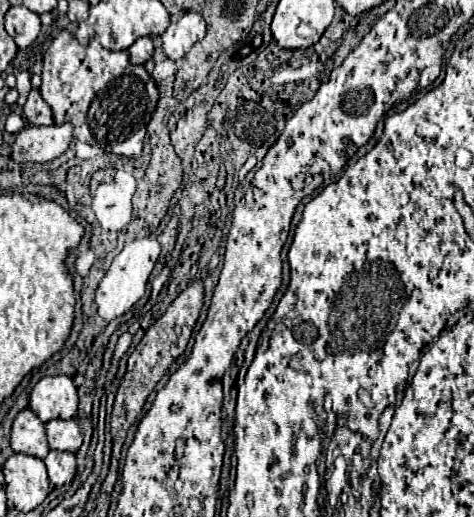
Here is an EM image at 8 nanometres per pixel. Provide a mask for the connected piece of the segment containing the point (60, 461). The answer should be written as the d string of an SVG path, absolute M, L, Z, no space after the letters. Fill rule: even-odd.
M50 450L46 456L46 468L48 468L48 478L54 486L64 486L70 484L74 474L76 474L76 456L66 454L60 450Z

